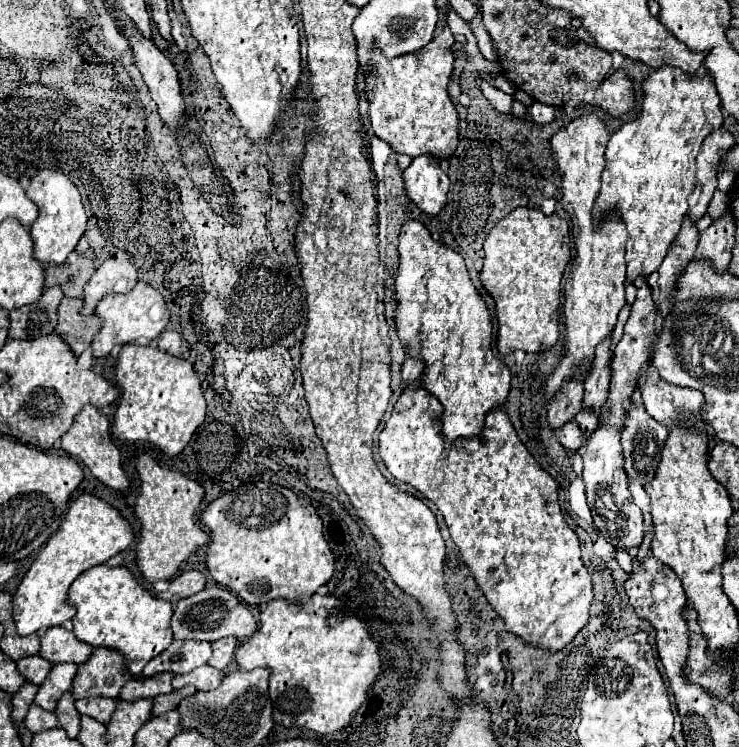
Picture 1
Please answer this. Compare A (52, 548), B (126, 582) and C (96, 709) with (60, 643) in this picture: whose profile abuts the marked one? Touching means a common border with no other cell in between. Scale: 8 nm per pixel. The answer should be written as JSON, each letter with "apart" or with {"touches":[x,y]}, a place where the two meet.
{"A":{"touches":[53,626]},"B":{"touches":[79,638]},"C":"apart"}

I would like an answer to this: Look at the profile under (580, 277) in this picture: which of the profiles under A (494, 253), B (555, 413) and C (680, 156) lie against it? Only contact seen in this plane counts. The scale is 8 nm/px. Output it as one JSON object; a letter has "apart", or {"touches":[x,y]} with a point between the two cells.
{"A":{"touches":[562,312]},"B":{"touches":[560,387]},"C":{"touches":[611,209]}}

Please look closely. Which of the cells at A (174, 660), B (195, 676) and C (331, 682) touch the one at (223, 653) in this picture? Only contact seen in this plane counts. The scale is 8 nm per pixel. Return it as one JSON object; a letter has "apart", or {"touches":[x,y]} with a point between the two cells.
{"A":{"touches":[211,654]},"B":{"touches":[214,666]},"C":{"touches":[236,649]}}

